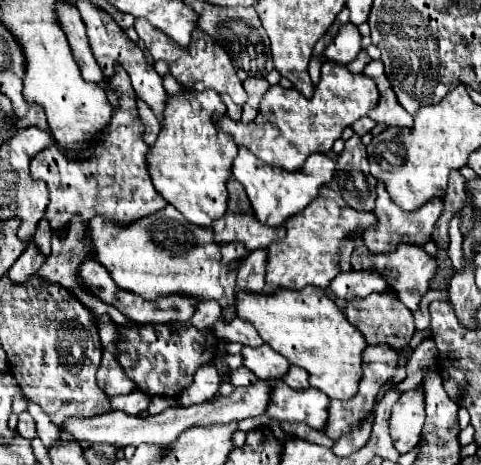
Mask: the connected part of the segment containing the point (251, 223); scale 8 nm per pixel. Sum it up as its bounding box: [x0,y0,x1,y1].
[211,176,285,252]

